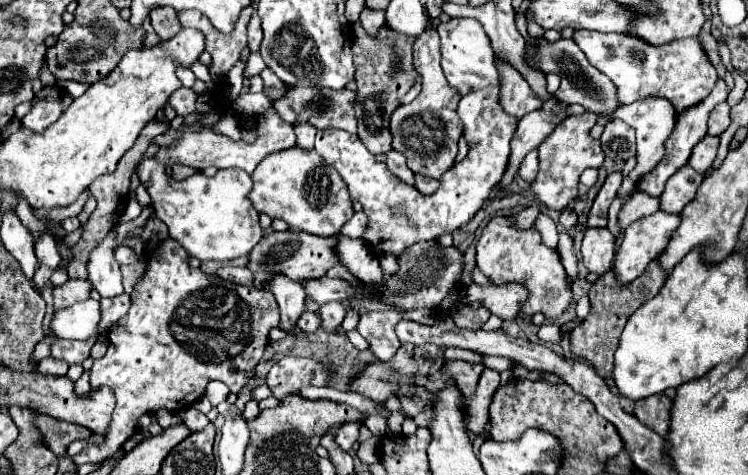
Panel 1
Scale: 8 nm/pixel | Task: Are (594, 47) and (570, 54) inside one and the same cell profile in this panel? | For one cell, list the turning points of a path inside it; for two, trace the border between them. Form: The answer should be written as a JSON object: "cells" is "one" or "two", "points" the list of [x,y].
{"cells":"two","points":[[573,38],[573,41],[583,51],[585,57],[614,83],[620,105]]}

